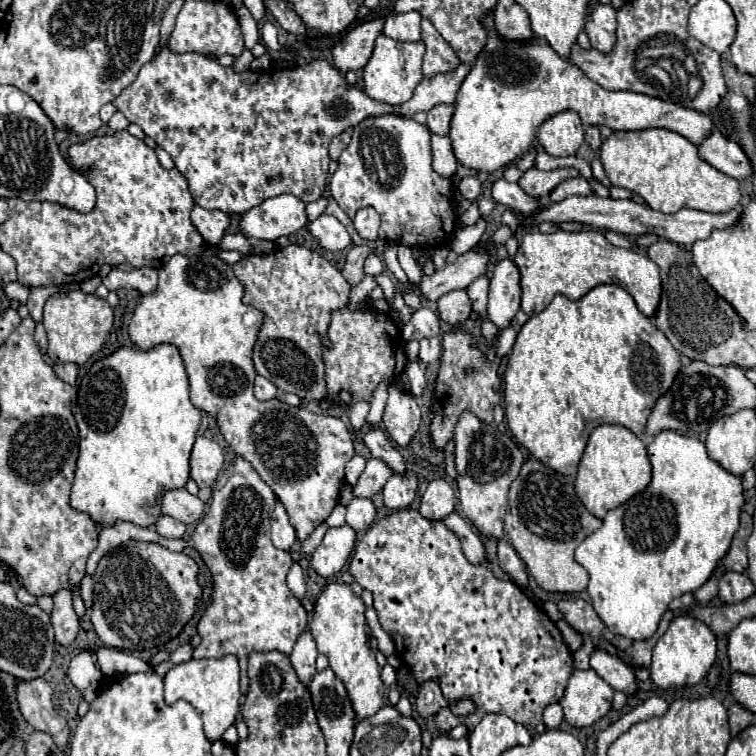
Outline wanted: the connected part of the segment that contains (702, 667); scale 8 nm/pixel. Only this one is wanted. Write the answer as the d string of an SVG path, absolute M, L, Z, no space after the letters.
M681 615L671 621L669 629L653 647L653 661L651 661L651 679L657 687L683 687L683 685L697 685L711 669L717 657L717 637L711 629L689 615Z

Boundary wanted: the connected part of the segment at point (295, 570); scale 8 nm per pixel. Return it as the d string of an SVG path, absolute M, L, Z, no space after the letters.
M295 563L295 565L291 567L291 571L289 571L289 575L287 575L287 585L289 585L289 589L293 591L293 595L295 595L297 599L303 599L303 595L306 593L306 581L305 577L303 577L303 571L301 571L301 567L299 567L299 563Z

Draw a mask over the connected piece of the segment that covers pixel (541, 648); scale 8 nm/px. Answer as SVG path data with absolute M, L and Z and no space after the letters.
M397 509L393 513L389 513L385 519L381 519L379 523L375 523L363 537L361 541L357 541L355 545L355 553L353 553L353 561L349 565L349 573L355 577L355 581L373 593L373 607L377 609L377 615L379 615L379 623L383 627L385 633L391 635L393 643L395 643L395 651L397 655L401 657L401 661L405 661L413 673L415 673L415 679L417 683L425 683L425 681L437 681L441 691L443 691L443 697L447 701L453 701L453 699L461 699L461 697L471 697L473 701L477 701L477 711L467 715L467 717L457 717L453 715L447 707L445 709L439 709L437 715L435 715L435 723L439 727L441 733L447 733L451 731L455 725L465 725L469 729L467 737L471 735L471 731L475 729L475 725L487 715L487 713L503 713L507 717L511 717L513 721L525 725L529 731L535 729L537 723L541 723L543 719L543 709L551 703L557 703L561 697L563 697L563 691L567 687L567 681L573 673L573 653L571 649L565 645L563 637L561 637L561 631L557 629L557 625L535 605L531 603L531 599L513 583L513 581L501 581L493 575L491 571L491 565L471 565L463 551L461 551L461 541L457 539L457 535L453 531L449 531L445 527L443 521L431 521L431 519L425 519L419 511L415 509Z

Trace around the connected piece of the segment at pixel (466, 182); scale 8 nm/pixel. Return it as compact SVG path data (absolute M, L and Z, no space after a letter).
M465 177L465 179L461 179L461 183L459 183L459 193L461 193L465 199L475 201L475 199L479 197L479 193L481 193L481 181L479 181L477 177Z

